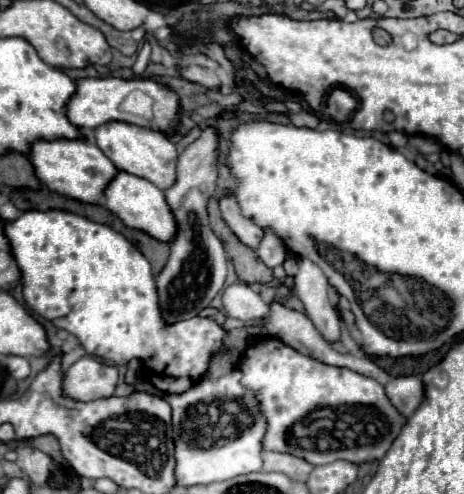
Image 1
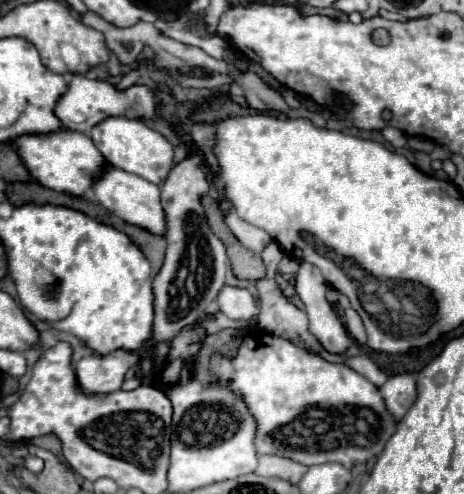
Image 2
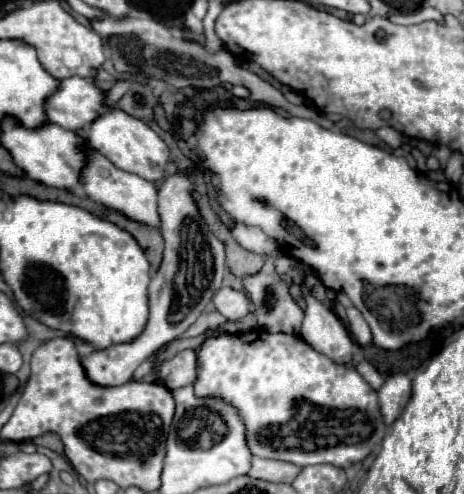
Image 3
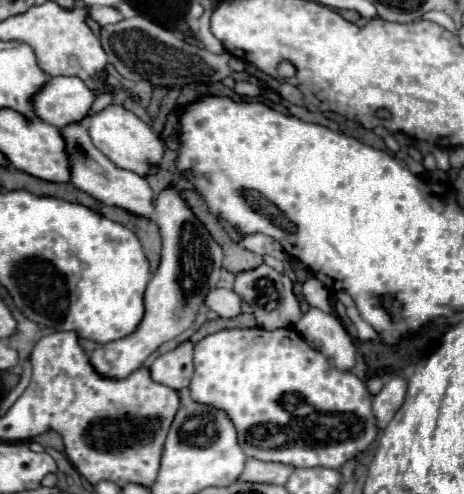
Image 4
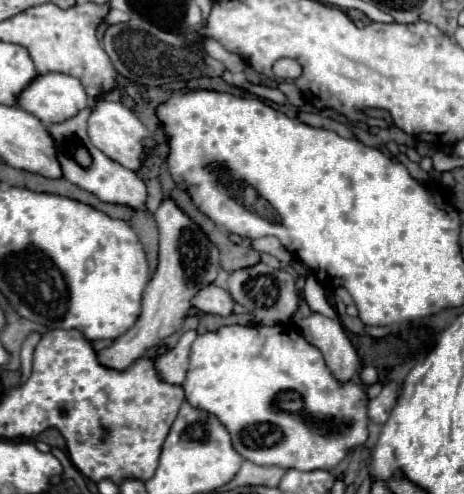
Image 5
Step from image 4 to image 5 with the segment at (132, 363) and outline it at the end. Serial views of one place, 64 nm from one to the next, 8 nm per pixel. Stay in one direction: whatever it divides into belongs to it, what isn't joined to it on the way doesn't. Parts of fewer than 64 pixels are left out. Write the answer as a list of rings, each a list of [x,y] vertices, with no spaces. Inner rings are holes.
[[[168,198],[160,204],[158,212],[154,214],[160,234],[160,258],[158,268],[148,282],[144,296],[142,296],[142,312],[136,324],[120,336],[112,346],[98,352],[98,358],[104,366],[124,370],[136,358],[144,356],[150,348],[158,346],[162,340],[172,336],[176,330],[182,328],[186,320],[186,312],[190,306],[190,298],[206,284],[214,282],[218,264],[218,248],[206,238],[206,234]]]

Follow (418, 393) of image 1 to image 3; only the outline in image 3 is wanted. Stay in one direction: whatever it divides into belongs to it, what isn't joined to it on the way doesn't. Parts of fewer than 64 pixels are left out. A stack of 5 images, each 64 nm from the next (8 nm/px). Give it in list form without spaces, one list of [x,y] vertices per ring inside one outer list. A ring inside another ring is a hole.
[[[406,374],[388,376],[384,386],[378,390],[378,404],[384,416],[384,424],[390,426],[396,420],[396,416],[400,416],[410,398],[410,392],[412,392],[412,382]]]

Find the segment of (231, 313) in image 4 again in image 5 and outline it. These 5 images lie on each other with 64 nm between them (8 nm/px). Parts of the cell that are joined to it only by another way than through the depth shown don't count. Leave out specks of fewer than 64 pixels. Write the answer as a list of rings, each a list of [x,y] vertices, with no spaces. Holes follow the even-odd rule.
[[[208,284],[208,286],[200,288],[200,292],[196,292],[196,296],[192,296],[192,306],[206,314],[228,316],[232,312],[234,300],[224,288]]]

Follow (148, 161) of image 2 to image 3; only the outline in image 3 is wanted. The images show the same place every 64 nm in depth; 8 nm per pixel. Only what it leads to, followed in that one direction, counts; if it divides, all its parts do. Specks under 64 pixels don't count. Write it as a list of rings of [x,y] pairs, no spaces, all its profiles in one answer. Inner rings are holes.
[[[112,108],[104,114],[100,114],[88,128],[88,140],[90,144],[102,152],[116,168],[132,172],[142,176],[144,180],[156,182],[164,174],[164,166],[168,164],[170,152],[168,146],[162,142],[162,138],[142,120],[126,114],[120,108]]]

